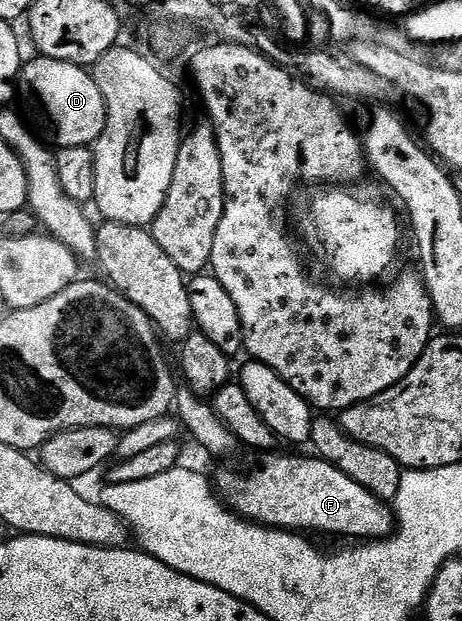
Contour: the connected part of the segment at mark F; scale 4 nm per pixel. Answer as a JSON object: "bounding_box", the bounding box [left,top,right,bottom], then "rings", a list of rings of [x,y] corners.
{"bounding_box":[213,452,395,540],"rings":[[[263,452],[244,470],[223,466],[213,474],[213,485],[219,501],[228,510],[268,528],[307,532],[320,530],[323,534],[340,534],[351,540],[386,538],[395,528],[392,507],[373,492],[361,488],[357,480],[349,480],[345,472],[318,456],[302,458],[299,454]]]}

